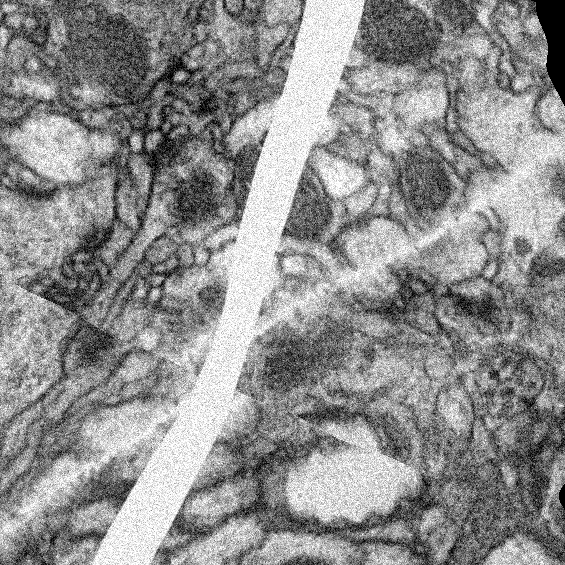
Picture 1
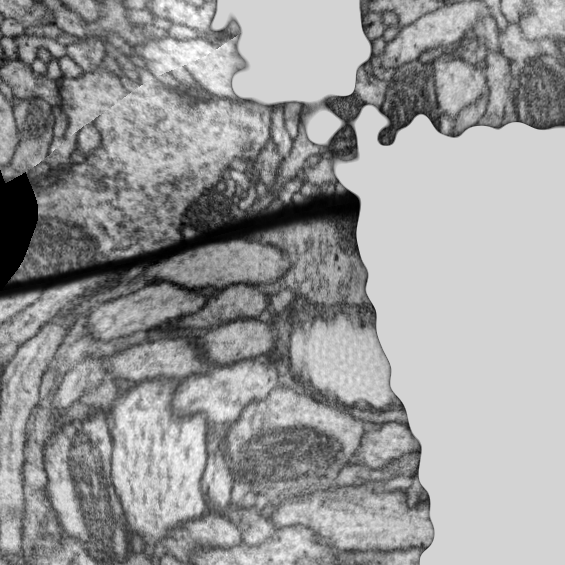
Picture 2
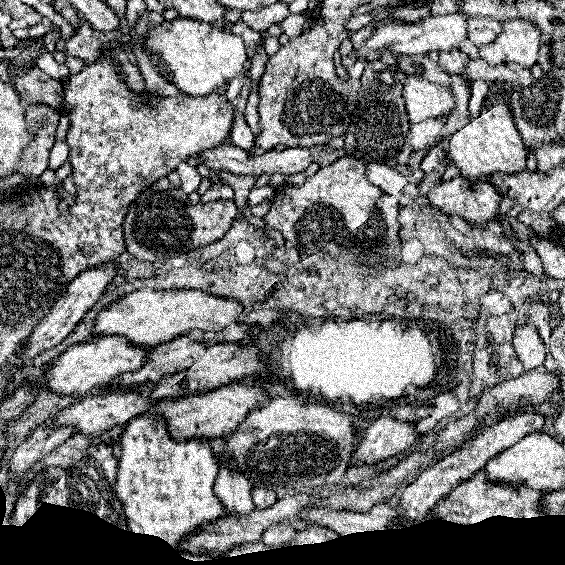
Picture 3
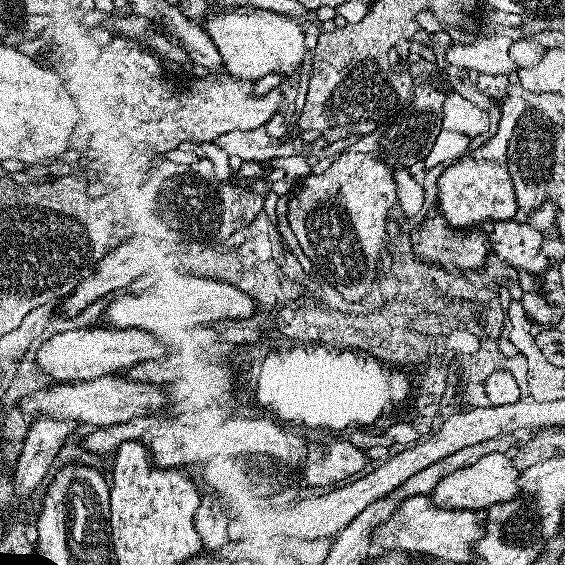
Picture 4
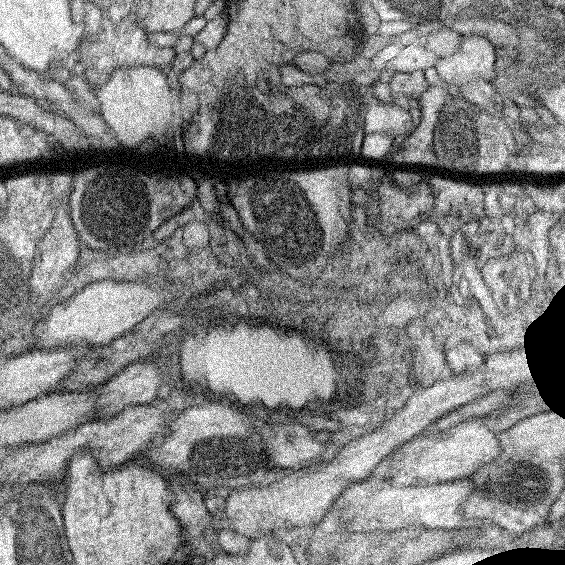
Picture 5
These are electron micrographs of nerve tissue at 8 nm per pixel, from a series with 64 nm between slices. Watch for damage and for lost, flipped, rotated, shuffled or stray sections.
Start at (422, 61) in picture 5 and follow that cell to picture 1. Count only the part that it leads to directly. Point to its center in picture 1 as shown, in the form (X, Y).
(250, 129)

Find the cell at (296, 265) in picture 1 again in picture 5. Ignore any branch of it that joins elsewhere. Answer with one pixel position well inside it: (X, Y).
(361, 174)

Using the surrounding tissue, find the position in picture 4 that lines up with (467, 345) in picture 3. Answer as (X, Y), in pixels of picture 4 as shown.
(444, 379)

